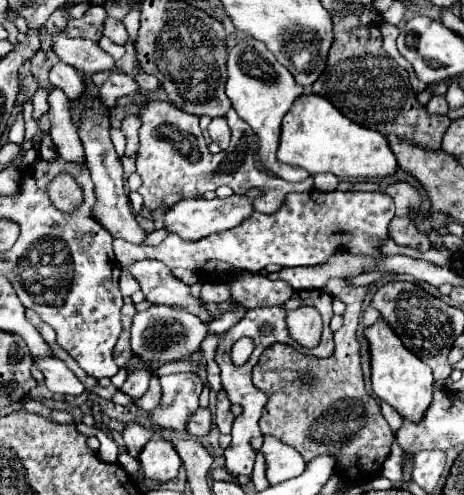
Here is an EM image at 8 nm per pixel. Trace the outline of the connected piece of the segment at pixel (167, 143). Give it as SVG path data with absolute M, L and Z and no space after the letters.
M161 100L147 102L141 108L141 130L139 130L139 150L137 150L137 174L143 184L139 194L143 196L143 206L149 210L171 208L175 202L183 198L203 196L209 190L217 190L219 186L229 186L235 194L247 196L251 188L257 188L261 194L253 200L253 208L257 212L271 214L281 204L289 192L307 192L313 184L313 176L303 182L285 182L277 176L269 176L255 168L255 150L257 136L243 122L237 112L231 108L227 112L229 128L231 128L231 144L225 152L212 154L207 147L197 116L179 110L177 106Z

